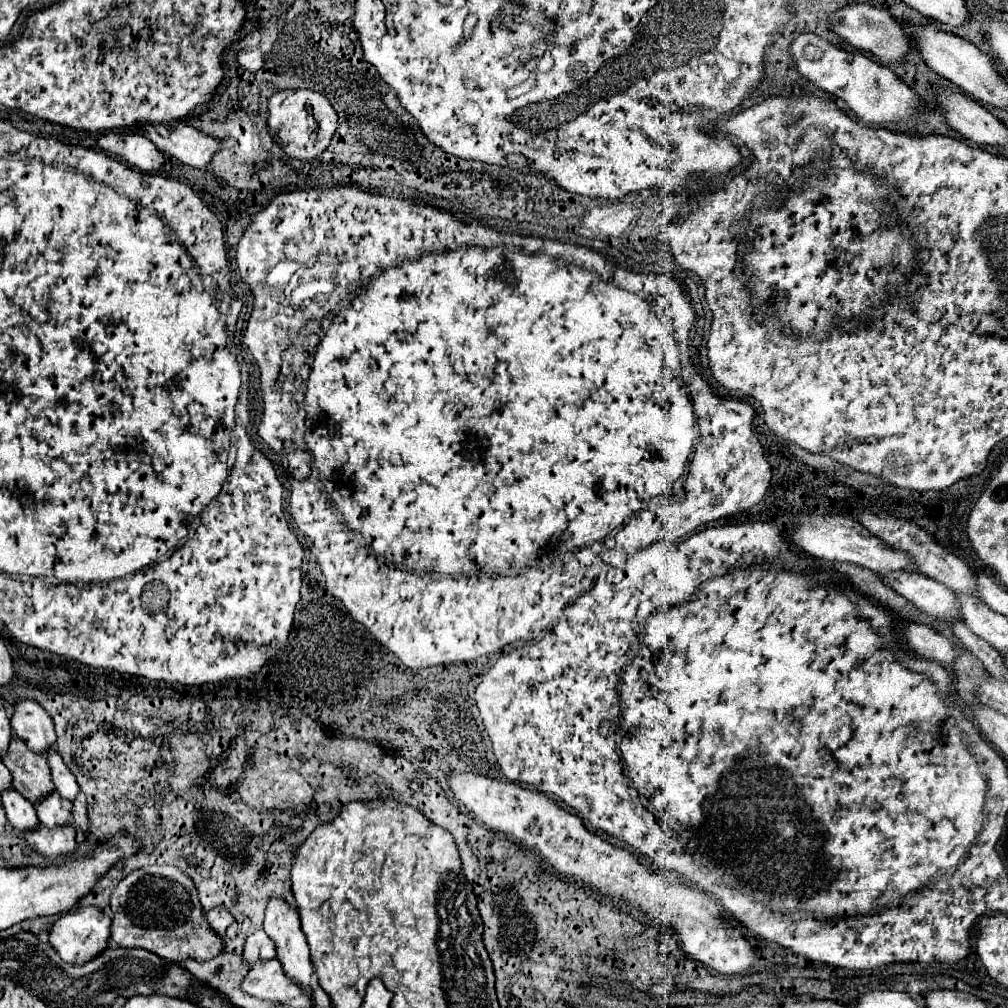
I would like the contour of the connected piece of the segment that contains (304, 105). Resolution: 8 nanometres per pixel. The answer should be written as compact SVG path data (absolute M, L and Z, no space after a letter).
M282 90L268 100L270 136L284 148L284 152L298 160L312 160L328 148L336 128L338 114L326 96L314 90Z

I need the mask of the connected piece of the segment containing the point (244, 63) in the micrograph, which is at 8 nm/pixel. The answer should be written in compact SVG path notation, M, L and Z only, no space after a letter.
M244 48L238 52L238 62L242 68L250 70L250 72L258 72L260 68L264 68L264 54L260 48Z

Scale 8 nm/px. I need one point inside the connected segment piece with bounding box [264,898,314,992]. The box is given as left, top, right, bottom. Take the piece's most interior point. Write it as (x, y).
(282, 923)

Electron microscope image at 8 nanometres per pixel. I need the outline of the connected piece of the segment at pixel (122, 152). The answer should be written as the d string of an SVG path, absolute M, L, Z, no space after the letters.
M106 134L98 144L104 152L126 160L126 164L142 172L154 172L166 162L164 154L142 134Z

